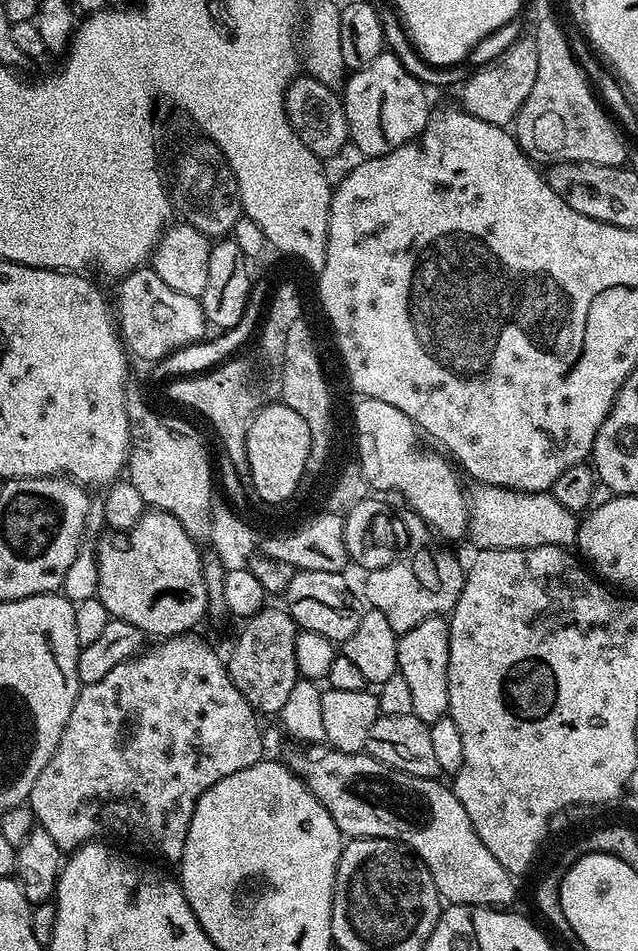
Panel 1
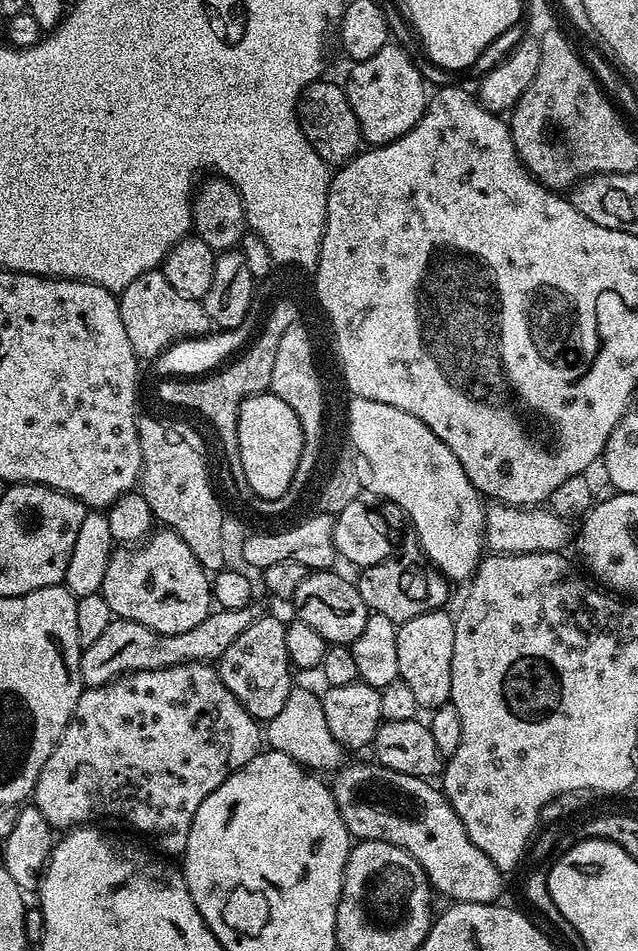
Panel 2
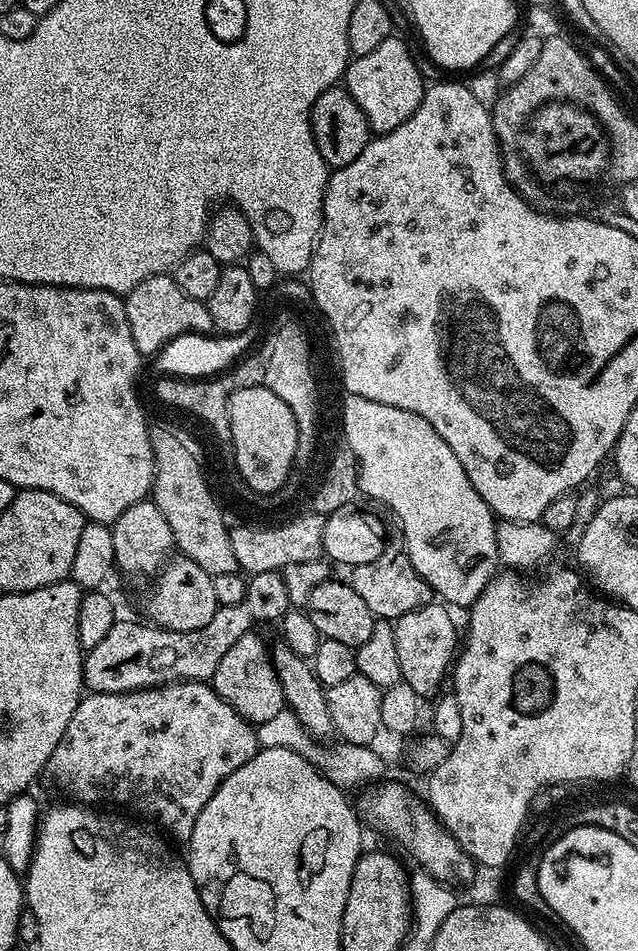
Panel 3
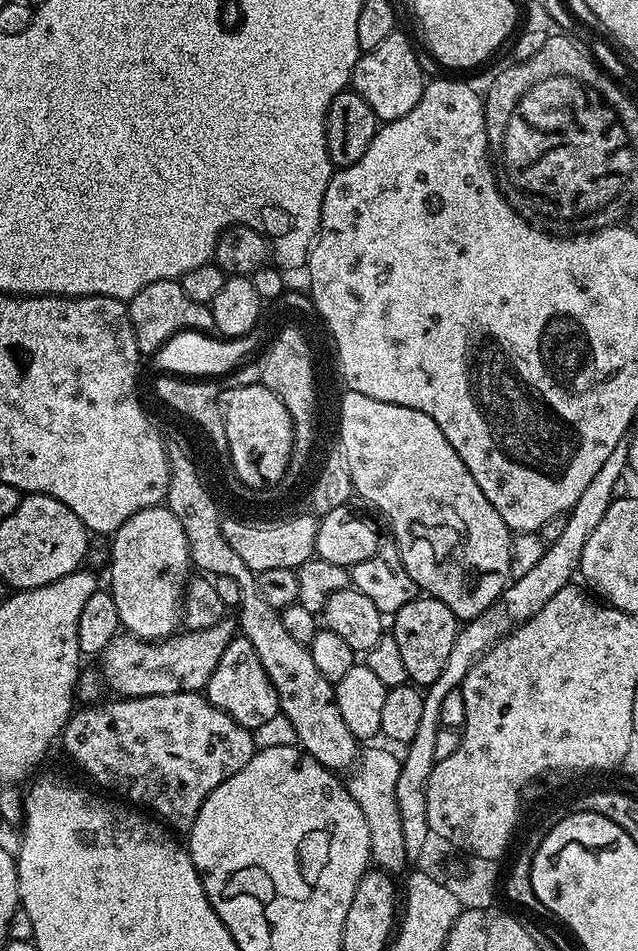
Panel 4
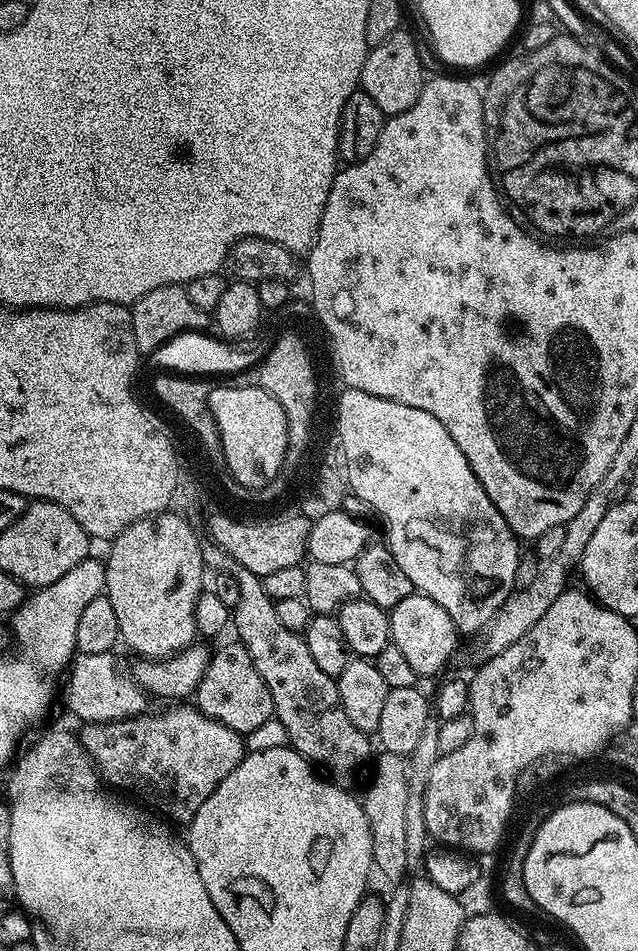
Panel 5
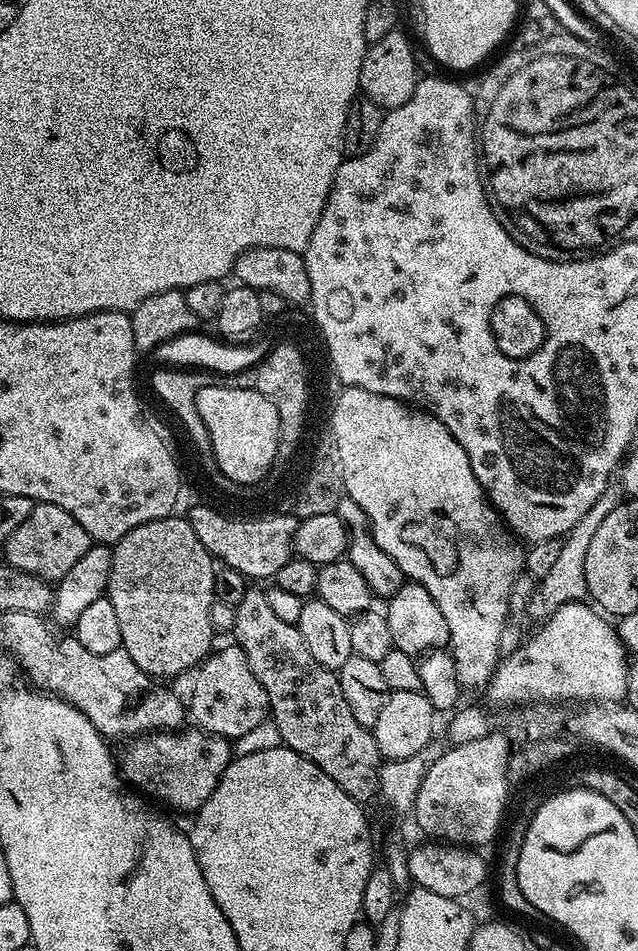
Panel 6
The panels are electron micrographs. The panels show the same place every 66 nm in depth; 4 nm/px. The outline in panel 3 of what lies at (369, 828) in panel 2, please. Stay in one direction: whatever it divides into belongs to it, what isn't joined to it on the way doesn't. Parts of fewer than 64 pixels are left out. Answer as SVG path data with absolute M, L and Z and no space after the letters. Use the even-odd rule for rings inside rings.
M381 779L359 789L354 807L363 823L380 832L385 832L392 840L397 840L414 859L423 871L434 878L443 880L449 886L467 886L475 876L478 867L475 860L462 850L462 846L453 838L436 813L423 799L412 796L404 784L396 780Z

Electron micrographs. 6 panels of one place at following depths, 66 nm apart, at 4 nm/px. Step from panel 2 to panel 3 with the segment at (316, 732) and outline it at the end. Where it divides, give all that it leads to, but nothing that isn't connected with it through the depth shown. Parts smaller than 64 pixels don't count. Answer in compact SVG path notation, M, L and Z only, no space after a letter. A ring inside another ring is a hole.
M285 707L274 718L269 718L267 722L255 725L256 742L260 748L285 748L294 750L294 754L302 754L306 762L310 762L323 774L334 786L345 790L359 789L373 782L379 781L385 775L384 764L380 761L380 756L375 752L375 747L362 744L346 744L335 742L321 742L308 733L298 722L298 718L292 711Z

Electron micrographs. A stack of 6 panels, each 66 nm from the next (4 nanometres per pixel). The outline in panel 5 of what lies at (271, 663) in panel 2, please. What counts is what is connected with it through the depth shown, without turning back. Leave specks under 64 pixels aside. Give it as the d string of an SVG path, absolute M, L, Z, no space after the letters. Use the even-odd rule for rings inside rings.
M239 642L231 643L213 651L206 666L206 674L202 674L202 682L198 682L196 687L194 704L202 714L214 718L214 722L222 722L222 726L230 726L230 730L246 734L250 730L258 730L262 722L273 719L276 707L274 698L270 698L270 690L266 682L262 682L262 674L258 674L246 646Z

